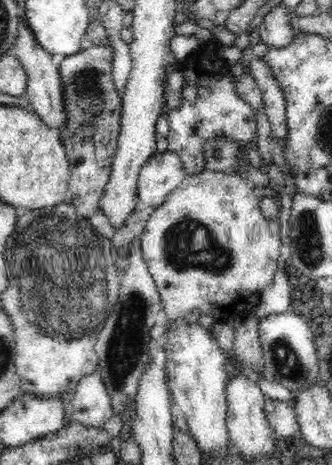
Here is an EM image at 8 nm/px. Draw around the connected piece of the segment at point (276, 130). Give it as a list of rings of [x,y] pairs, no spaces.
[[[241,33],[234,46],[243,48],[243,64],[250,68],[250,72],[262,90],[263,113],[271,123],[273,139],[286,138],[288,127],[286,126],[286,102],[278,82],[267,71],[266,62],[261,57],[251,54],[252,44],[248,40],[249,34]]]

